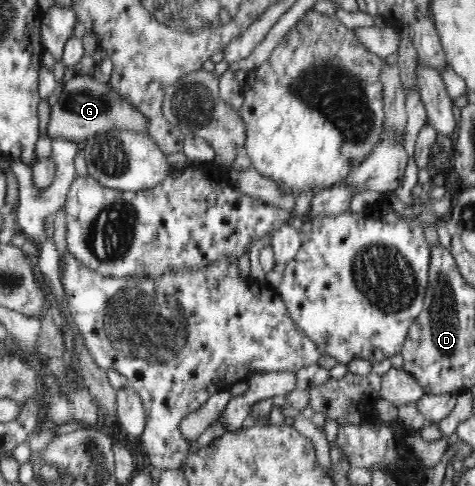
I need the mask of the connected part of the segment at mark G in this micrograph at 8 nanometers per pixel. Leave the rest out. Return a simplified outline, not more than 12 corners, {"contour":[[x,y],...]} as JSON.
{"contour":[[70,73],[46,134],[78,144],[101,131],[147,132],[109,83]]}

